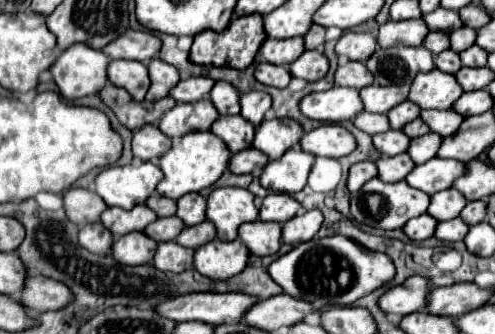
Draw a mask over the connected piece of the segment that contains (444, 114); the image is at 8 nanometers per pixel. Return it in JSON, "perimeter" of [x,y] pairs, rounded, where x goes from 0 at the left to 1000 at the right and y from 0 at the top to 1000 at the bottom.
{"perimeter":[[[851,329],[851,359],[887,407],[907,407],[927,383],[935,347],[923,347],[915,329]]]}

